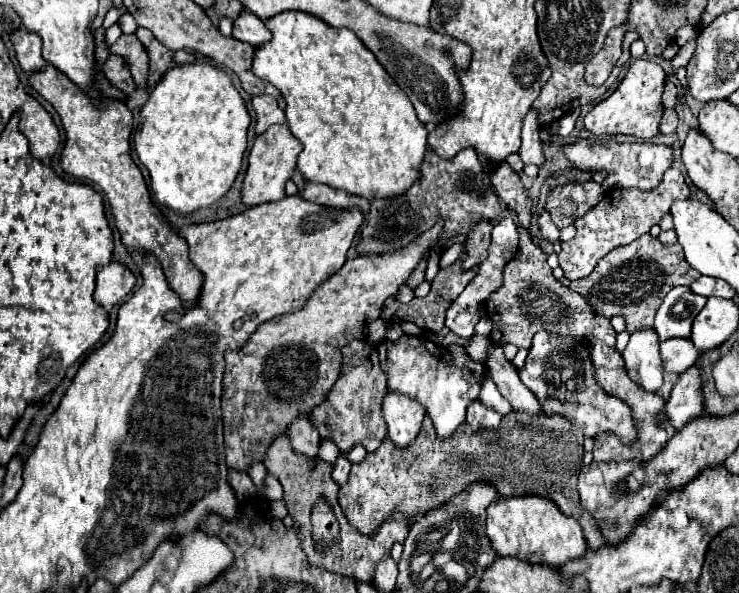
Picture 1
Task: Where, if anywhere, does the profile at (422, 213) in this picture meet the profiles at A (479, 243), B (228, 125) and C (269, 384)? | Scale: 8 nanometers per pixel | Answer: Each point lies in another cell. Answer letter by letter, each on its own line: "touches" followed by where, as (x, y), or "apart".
A: touches (479, 222)
B: apart
C: touches (409, 243)

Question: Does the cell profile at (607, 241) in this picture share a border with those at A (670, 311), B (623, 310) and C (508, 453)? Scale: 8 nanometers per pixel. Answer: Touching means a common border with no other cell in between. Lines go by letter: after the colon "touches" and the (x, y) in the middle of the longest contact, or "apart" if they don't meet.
A: apart
B: touches (604, 256)
C: apart

